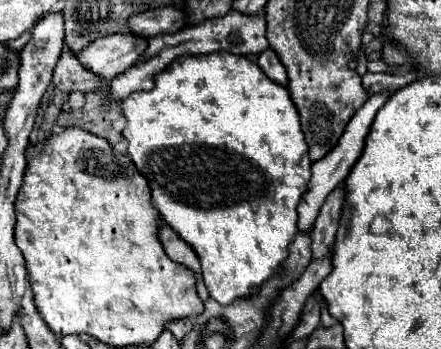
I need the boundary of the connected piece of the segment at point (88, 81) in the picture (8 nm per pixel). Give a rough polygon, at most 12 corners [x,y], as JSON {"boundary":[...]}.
{"boundary":[[70,56],[54,68],[54,86],[64,94],[98,92],[100,78],[86,72]]}

